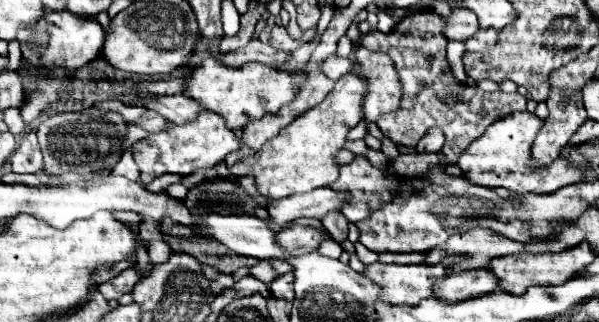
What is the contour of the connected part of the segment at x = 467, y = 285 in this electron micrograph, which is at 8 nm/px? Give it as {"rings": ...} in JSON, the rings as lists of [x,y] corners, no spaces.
{"rings":[[[464,270],[464,272],[452,272],[448,280],[436,284],[436,296],[444,302],[456,302],[464,298],[478,296],[482,292],[494,292],[500,286],[500,278],[486,270]]]}

